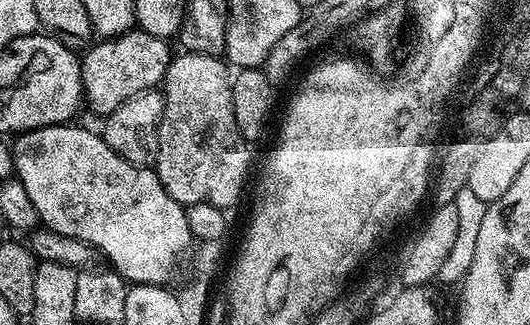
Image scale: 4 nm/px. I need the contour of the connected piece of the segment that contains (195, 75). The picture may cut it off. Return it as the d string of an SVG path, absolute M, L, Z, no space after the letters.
M183 51L181 55L171 59L166 78L160 85L164 103L162 120L158 124L156 171L164 190L168 190L178 204L210 203L214 207L230 210L242 196L242 187L250 172L251 148L236 126L236 114L230 101L232 72L219 57L188 51Z

